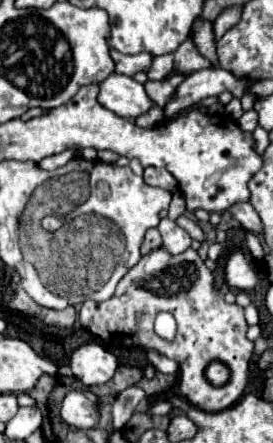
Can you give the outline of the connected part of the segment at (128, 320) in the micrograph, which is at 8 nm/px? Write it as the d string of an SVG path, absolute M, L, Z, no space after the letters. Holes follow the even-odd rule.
M161 247L141 257L141 261L119 281L117 291L109 301L85 301L79 311L79 321L105 343L153 347L169 359L175 359L179 363L181 395L203 411L221 411L243 395L253 341L247 339L249 325L243 307L237 303L227 305L213 283L213 273L195 249L171 255ZM159 311L169 311L177 319L177 335L173 341L161 339L153 331L153 321ZM211 361L221 361L231 371L231 379L223 387L213 387L205 381L205 369Z

